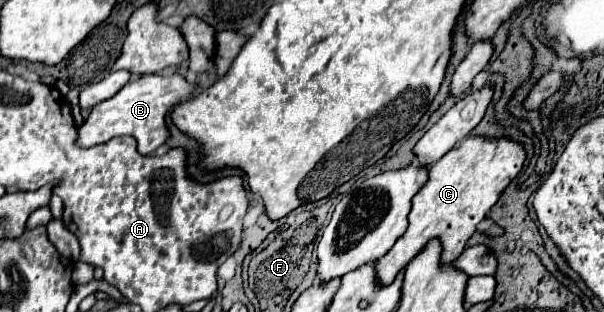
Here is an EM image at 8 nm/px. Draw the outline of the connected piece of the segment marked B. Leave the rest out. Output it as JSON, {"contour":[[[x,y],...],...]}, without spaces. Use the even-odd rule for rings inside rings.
{"contour":[[[178,73],[170,75],[170,77],[142,75],[140,79],[126,83],[114,97],[98,103],[90,111],[88,119],[78,127],[76,145],[94,147],[94,145],[106,143],[108,139],[118,137],[118,135],[132,135],[138,141],[138,151],[142,155],[150,155],[160,145],[164,145],[164,141],[170,137],[170,129],[168,129],[168,121],[166,121],[170,111],[180,101],[186,101],[188,97],[192,97],[196,93],[196,89],[198,89],[198,83],[188,81],[186,75],[178,75]]]}

